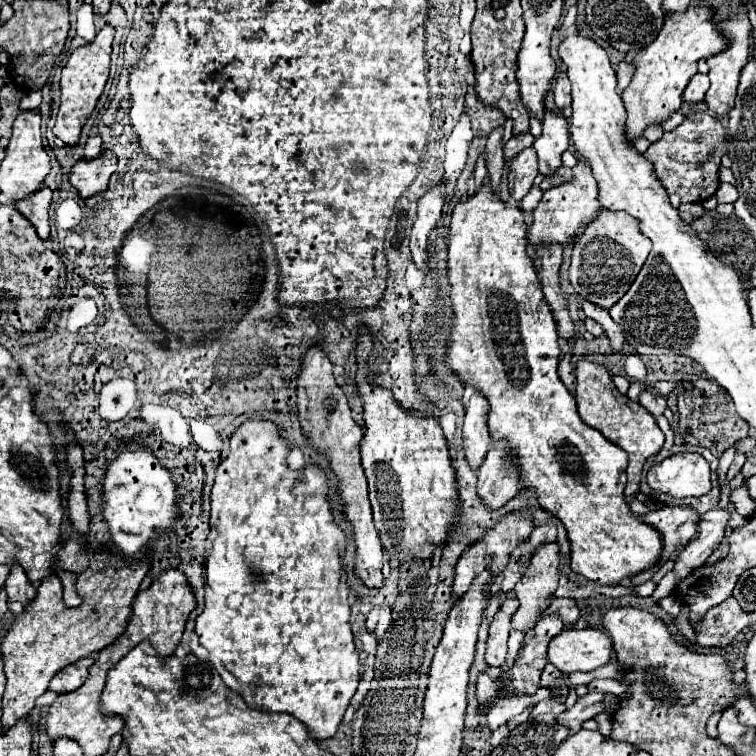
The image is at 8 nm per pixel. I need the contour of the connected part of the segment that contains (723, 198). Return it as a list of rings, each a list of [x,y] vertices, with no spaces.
[[[721,183],[719,189],[717,189],[717,193],[715,193],[715,197],[719,199],[719,203],[735,203],[737,197],[739,197],[739,193],[737,193],[737,189],[733,185]]]

